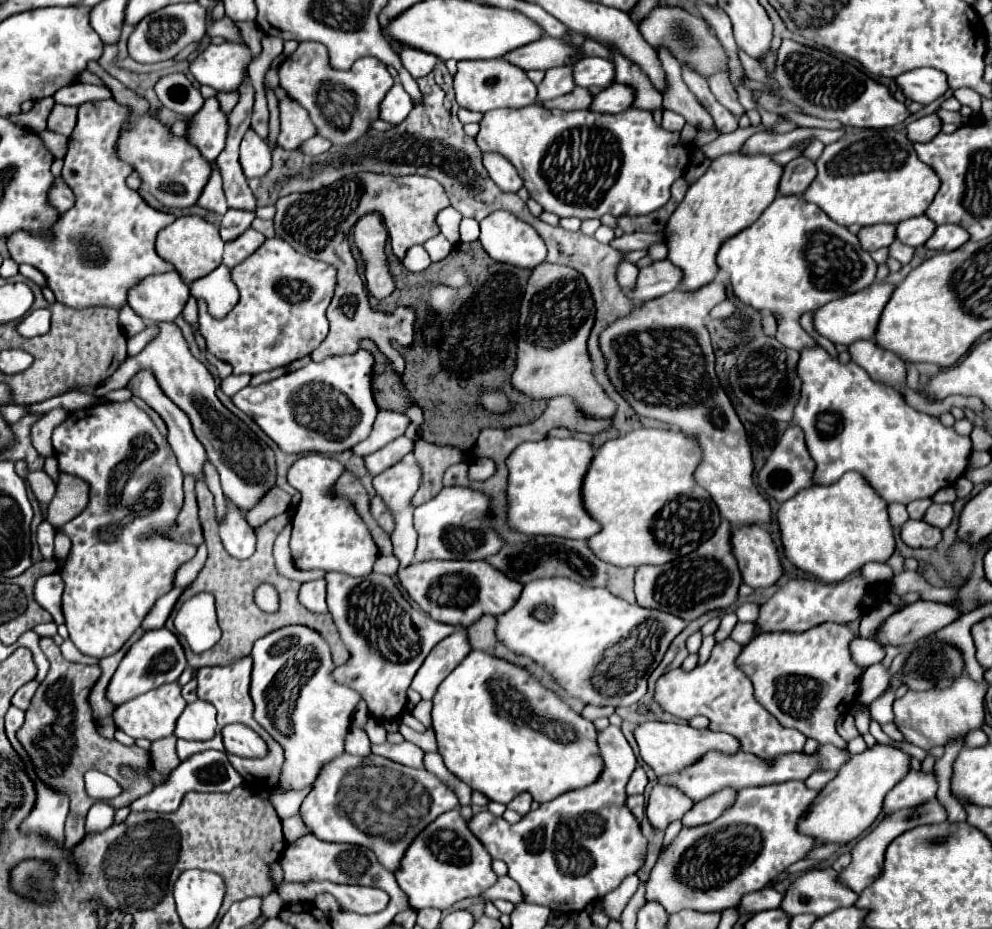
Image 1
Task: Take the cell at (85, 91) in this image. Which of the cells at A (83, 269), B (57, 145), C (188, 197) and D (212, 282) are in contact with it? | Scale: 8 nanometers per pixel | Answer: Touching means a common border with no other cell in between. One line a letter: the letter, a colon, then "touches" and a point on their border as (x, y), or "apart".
A: touches (95, 100)
B: apart
C: touches (110, 90)
D: apart

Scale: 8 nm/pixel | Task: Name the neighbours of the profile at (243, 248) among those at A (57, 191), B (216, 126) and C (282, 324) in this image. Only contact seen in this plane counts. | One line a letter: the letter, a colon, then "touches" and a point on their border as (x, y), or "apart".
A: apart
B: apart
C: touches (249, 255)

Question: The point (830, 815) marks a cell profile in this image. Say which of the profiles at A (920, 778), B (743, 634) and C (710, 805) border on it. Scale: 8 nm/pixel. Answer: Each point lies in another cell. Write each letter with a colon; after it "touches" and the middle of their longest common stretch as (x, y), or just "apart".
A: touches (894, 786)
B: apart
C: apart

